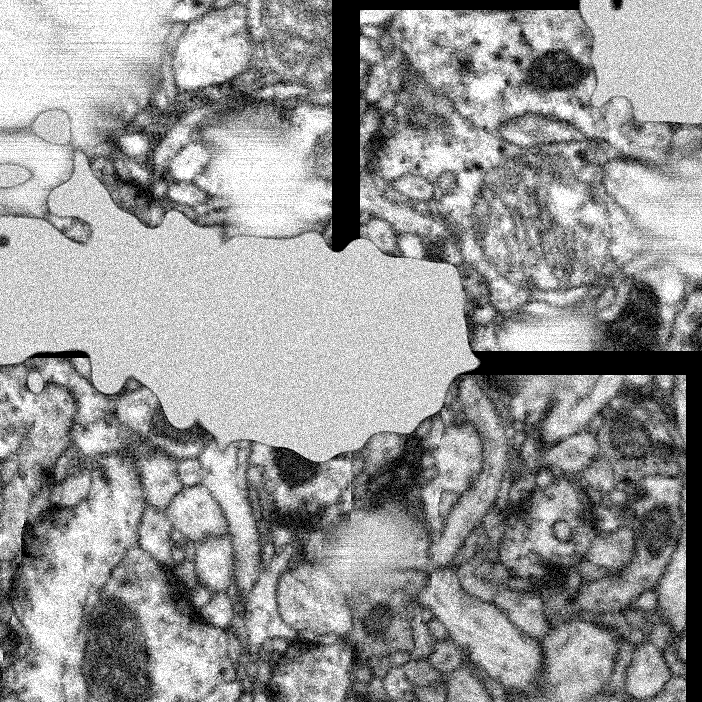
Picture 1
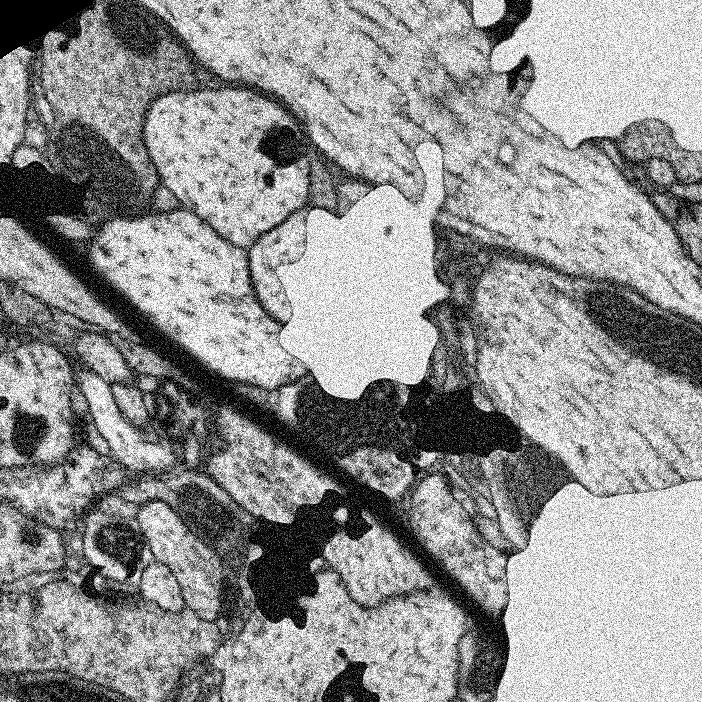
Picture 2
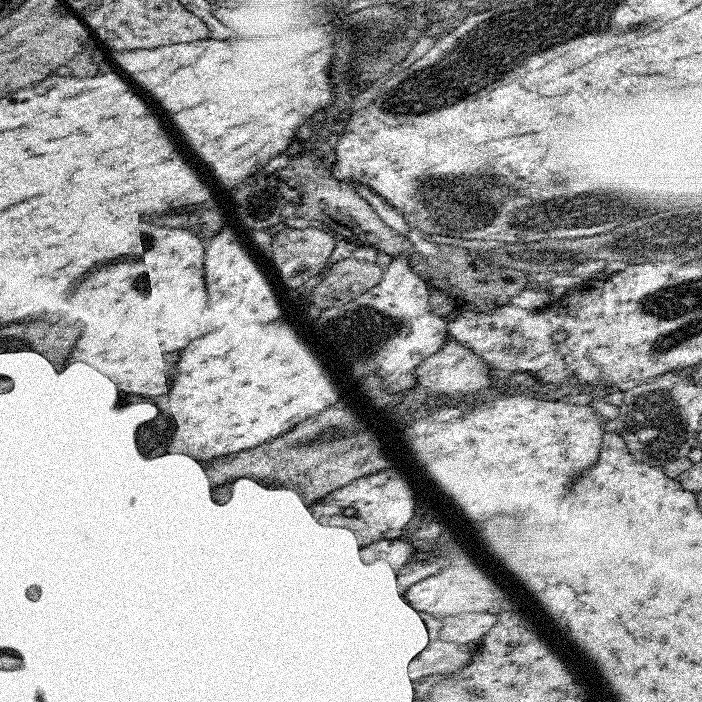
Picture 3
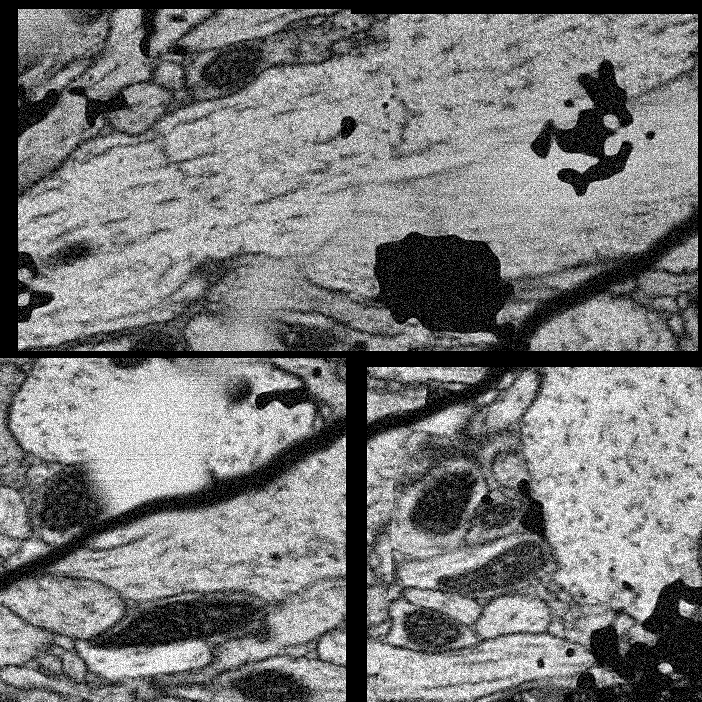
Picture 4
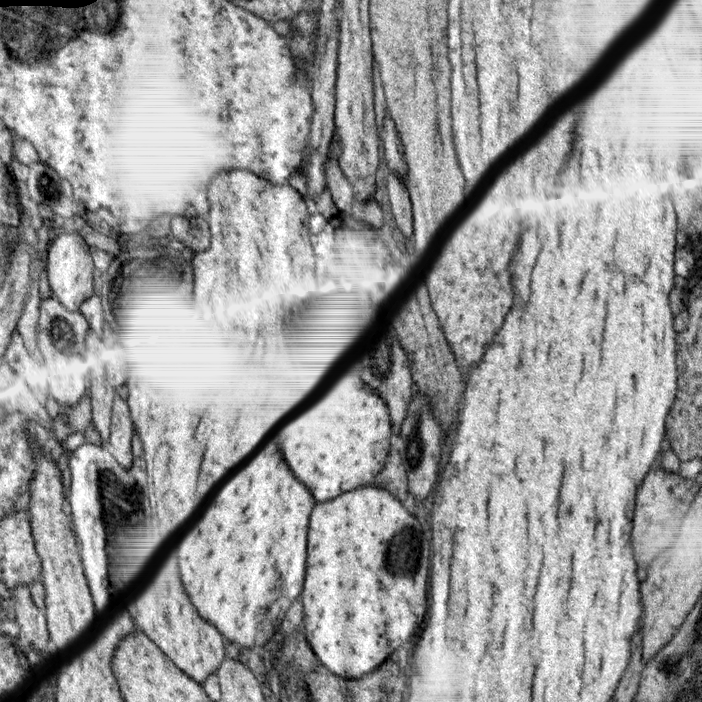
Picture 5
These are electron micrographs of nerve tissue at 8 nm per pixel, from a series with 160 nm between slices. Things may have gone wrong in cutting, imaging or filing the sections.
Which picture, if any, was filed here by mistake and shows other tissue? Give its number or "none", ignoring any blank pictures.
1

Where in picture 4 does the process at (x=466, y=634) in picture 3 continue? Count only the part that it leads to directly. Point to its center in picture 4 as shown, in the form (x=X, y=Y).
(x=505, y=615)

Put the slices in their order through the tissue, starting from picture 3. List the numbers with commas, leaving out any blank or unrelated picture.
3, 2, 5, 4

